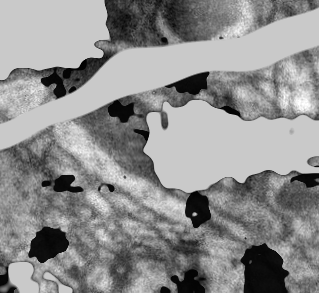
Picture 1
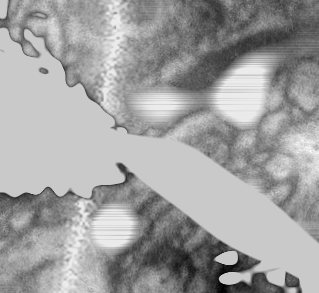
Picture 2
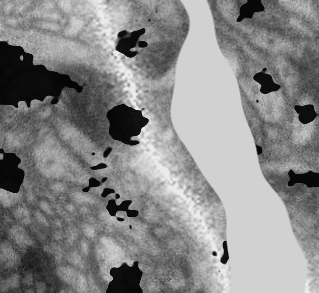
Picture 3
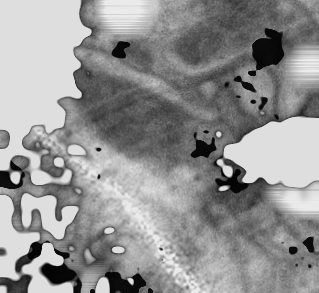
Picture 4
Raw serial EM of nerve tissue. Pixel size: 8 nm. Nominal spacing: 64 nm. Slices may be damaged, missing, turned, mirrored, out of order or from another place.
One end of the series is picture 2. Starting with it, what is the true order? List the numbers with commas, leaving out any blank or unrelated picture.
2, 1, 4, 3

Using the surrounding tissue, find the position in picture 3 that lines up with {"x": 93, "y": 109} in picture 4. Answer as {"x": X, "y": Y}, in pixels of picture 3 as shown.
{"x": 75, "y": 98}

